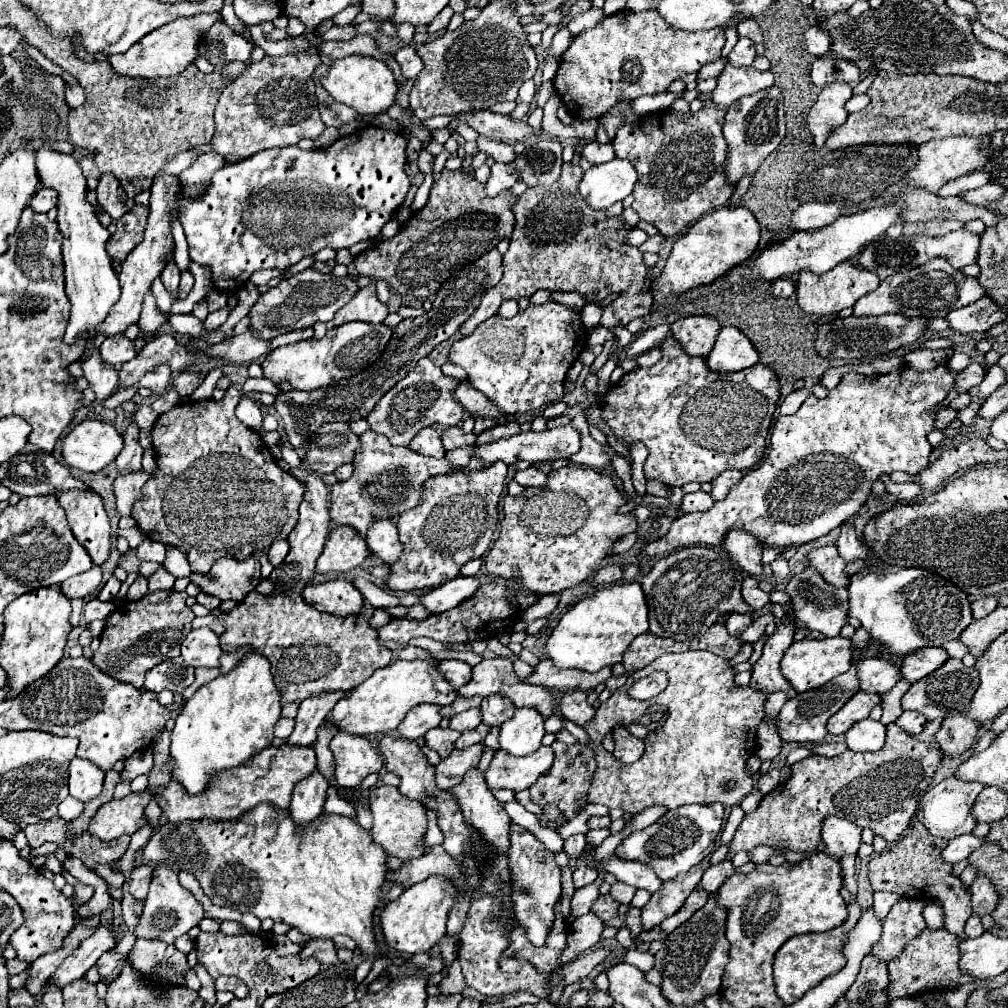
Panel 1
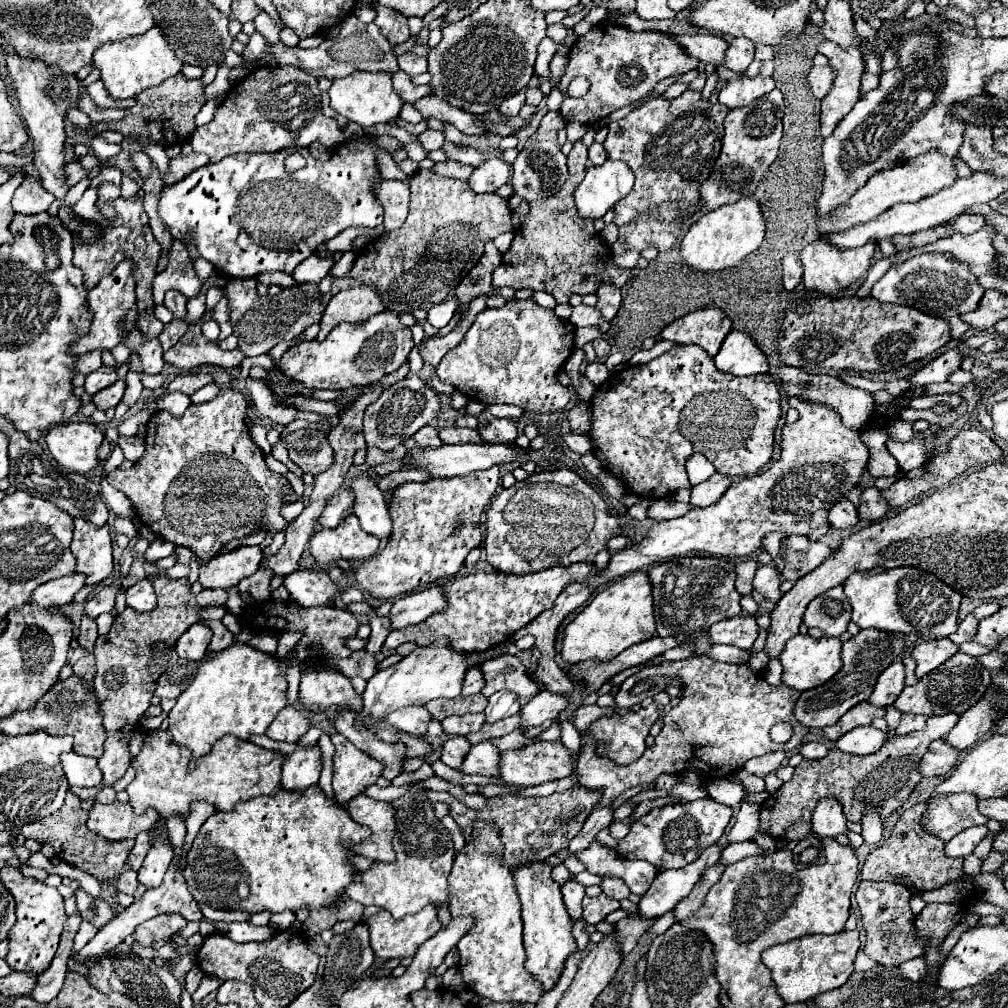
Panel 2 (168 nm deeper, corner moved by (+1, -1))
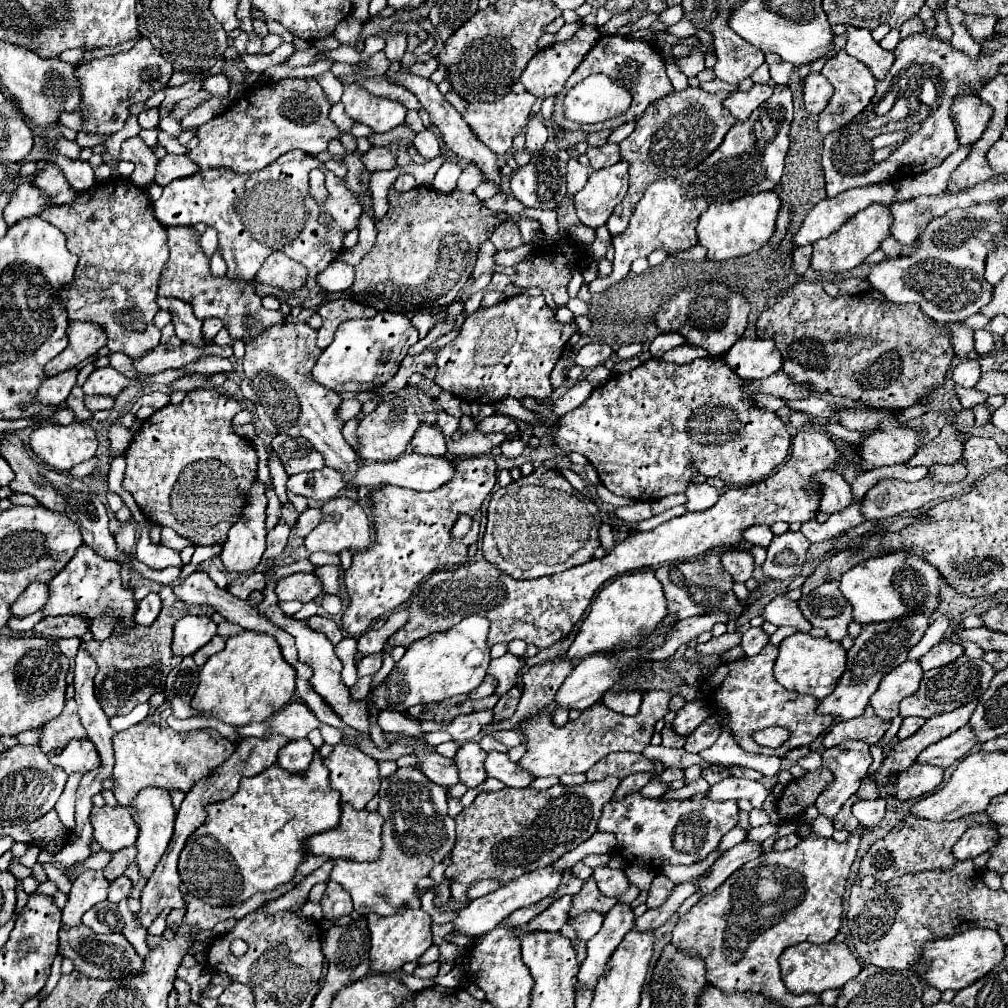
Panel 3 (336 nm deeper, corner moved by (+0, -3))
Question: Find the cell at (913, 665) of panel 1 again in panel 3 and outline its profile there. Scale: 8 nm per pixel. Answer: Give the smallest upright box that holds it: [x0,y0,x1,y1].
[920,642,964,672]

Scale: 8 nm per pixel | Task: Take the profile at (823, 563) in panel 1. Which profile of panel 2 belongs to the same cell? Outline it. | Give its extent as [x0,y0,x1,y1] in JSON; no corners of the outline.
[773,536,835,582]

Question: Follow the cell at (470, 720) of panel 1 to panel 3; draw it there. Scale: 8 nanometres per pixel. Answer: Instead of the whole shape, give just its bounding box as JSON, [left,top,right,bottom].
[420,710,494,744]

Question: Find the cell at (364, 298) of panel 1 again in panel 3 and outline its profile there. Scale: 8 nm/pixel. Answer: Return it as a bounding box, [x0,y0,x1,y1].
[316,298,376,350]

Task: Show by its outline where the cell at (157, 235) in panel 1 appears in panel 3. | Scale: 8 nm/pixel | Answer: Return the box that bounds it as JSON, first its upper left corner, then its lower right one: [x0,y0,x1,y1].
[46,322,106,376]

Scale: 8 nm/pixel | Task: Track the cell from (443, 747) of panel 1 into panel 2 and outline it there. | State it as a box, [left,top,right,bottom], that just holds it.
[441,736,469,768]

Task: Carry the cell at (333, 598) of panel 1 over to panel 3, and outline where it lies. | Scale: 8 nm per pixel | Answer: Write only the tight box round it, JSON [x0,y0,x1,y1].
[276,572,322,602]

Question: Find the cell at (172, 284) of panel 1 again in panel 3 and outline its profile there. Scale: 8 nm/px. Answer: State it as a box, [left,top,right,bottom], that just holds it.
[156,296,212,348]

